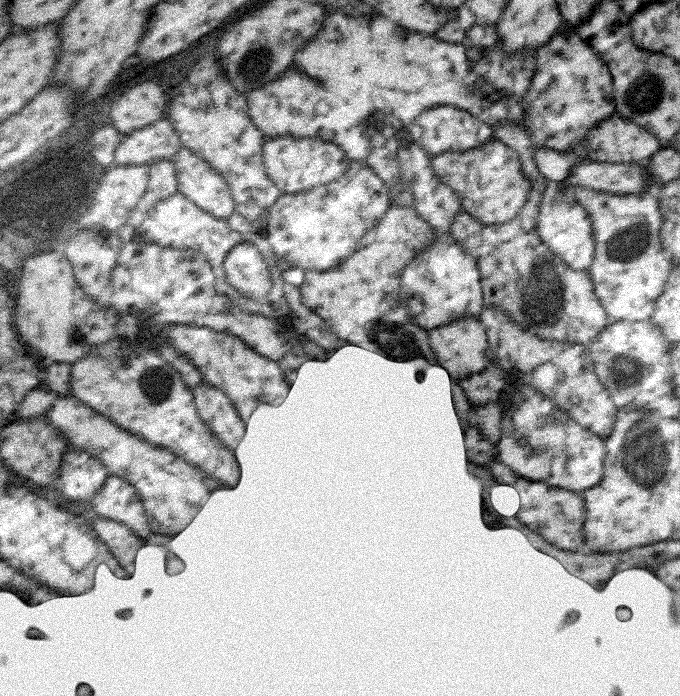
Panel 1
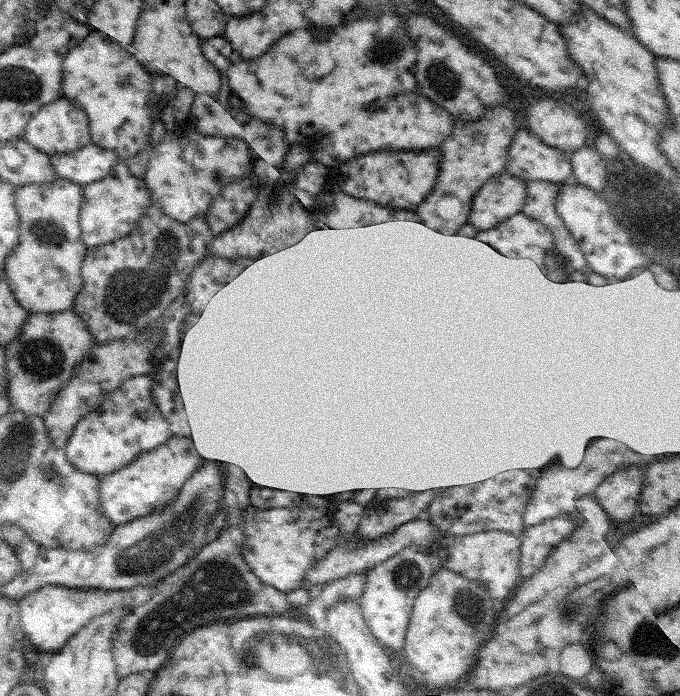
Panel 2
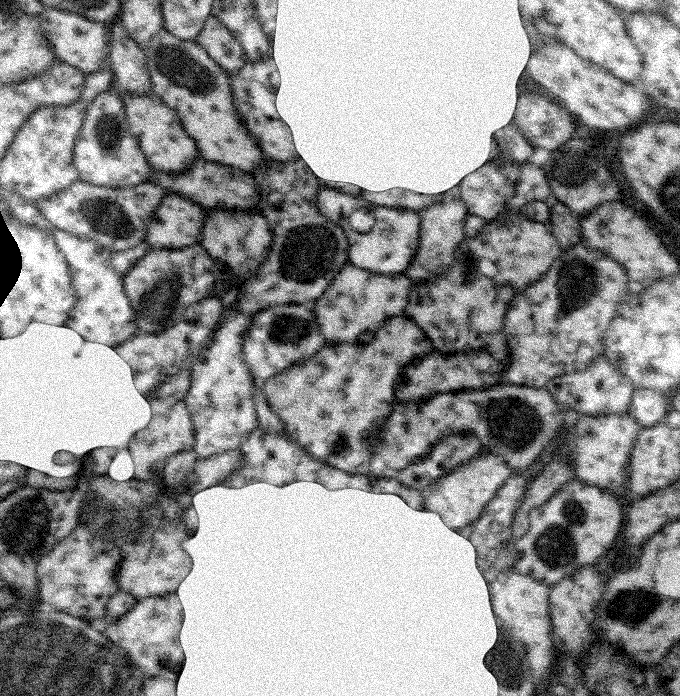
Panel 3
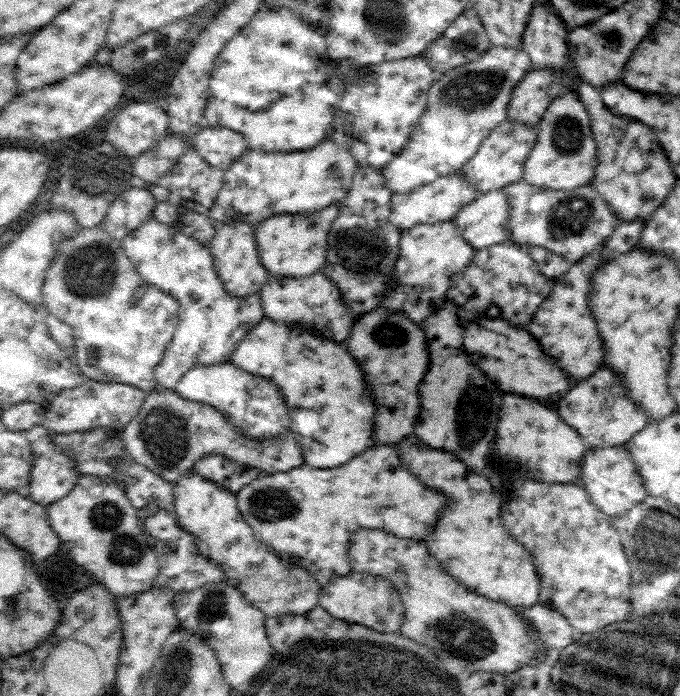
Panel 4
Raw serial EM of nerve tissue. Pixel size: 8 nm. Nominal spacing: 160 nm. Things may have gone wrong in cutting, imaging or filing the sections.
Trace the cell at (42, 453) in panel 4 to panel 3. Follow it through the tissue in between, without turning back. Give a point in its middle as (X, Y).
(596, 448)

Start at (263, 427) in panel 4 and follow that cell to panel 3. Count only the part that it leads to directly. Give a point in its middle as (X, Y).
(474, 369)

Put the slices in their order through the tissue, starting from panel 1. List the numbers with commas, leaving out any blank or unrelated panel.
1, 2, 3, 4

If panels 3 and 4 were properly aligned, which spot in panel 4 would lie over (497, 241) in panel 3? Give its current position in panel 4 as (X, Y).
(182, 241)

